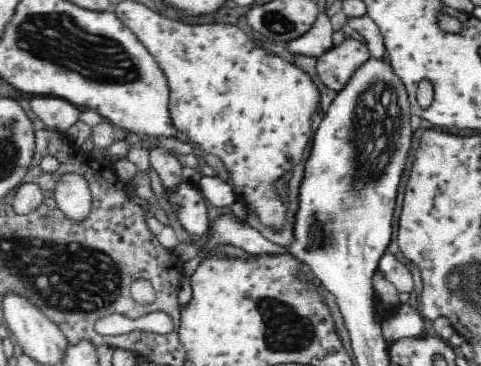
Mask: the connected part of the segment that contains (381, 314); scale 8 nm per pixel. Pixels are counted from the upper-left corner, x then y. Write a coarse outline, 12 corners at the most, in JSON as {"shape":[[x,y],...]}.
{"shape":[[378,267],[373,280],[375,318],[398,312],[399,291]]}

